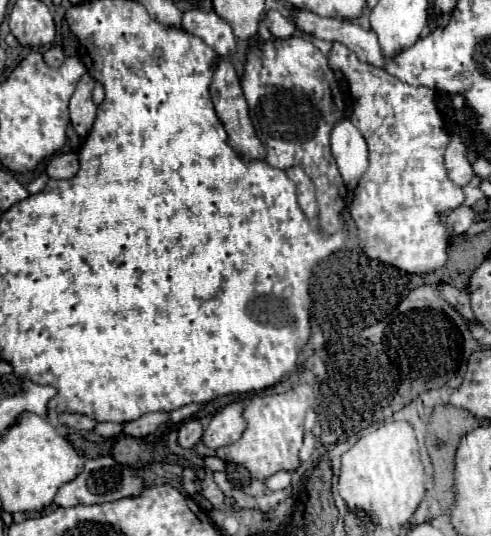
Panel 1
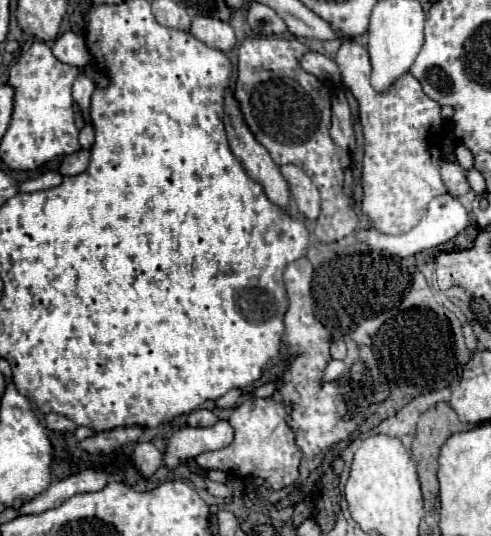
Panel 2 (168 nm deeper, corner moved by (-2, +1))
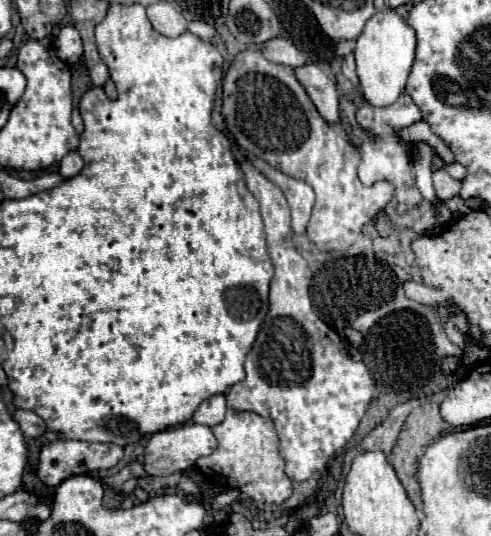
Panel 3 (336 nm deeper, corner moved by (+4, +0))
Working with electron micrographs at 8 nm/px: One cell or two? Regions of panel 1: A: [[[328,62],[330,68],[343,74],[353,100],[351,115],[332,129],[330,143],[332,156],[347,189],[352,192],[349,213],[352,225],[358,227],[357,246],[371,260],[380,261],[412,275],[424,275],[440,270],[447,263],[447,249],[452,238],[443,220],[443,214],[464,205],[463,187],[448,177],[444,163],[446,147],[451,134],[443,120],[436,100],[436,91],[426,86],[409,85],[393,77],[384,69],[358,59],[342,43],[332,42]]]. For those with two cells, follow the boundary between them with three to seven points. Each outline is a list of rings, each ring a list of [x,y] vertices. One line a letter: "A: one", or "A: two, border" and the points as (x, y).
A: two, border (348, 117), (362, 135), (368, 152), (367, 169), (352, 189), (352, 192)

